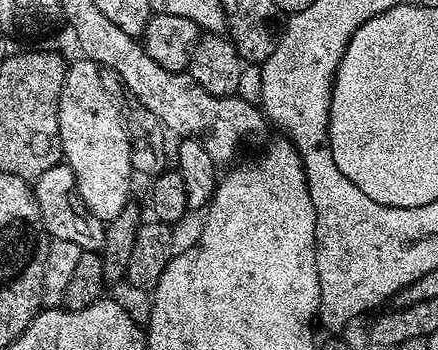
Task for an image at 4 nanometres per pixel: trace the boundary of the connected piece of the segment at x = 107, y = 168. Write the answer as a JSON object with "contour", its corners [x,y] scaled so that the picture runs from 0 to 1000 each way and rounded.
{"contour":[[[176,169],[176,177],[160,183],[148,203],[144,226],[144,260],[135,271],[135,386],[139,389],[139,434],[144,440],[146,469],[162,477],[162,489],[171,500],[171,523],[180,557],[189,569],[189,580],[205,597],[226,629],[247,637],[253,626],[263,626],[263,614],[272,614],[272,603],[281,603],[281,591],[297,583],[295,526],[308,514],[304,469],[299,466],[299,431],[295,429],[295,380],[285,371],[285,337],[279,314],[272,309],[269,291],[253,274],[244,271],[244,260],[235,260],[235,237],[231,234],[231,197],[212,174]]]}

